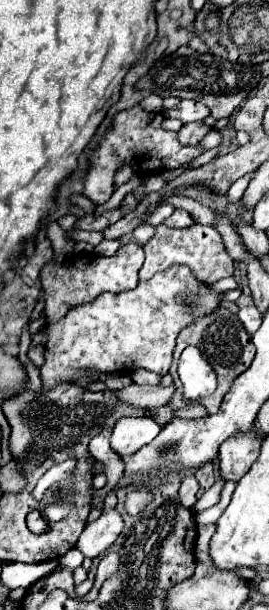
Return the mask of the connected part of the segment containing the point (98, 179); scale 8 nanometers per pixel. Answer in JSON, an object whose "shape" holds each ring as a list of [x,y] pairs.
{"shape":[[[134,105],[132,109],[124,109],[114,115],[110,129],[106,131],[102,143],[94,147],[90,153],[90,167],[84,175],[84,195],[96,203],[102,205],[110,199],[114,193],[114,173],[122,161],[132,161],[135,172],[149,174],[158,172],[158,169],[174,169],[178,165],[184,165],[192,161],[196,155],[200,155],[202,147],[182,147],[176,139],[174,131],[164,131],[160,127],[162,115],[160,113],[146,113],[140,105]]]}

